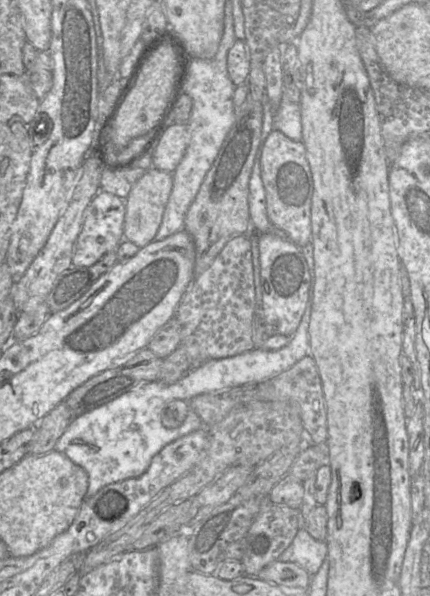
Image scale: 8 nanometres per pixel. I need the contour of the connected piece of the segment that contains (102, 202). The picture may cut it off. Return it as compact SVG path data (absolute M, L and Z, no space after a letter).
M100 190L84 210L81 230L74 246L71 261L72 266L92 266L108 252L116 251L117 247L124 239L124 216L124 200L121 200L114 194Z

